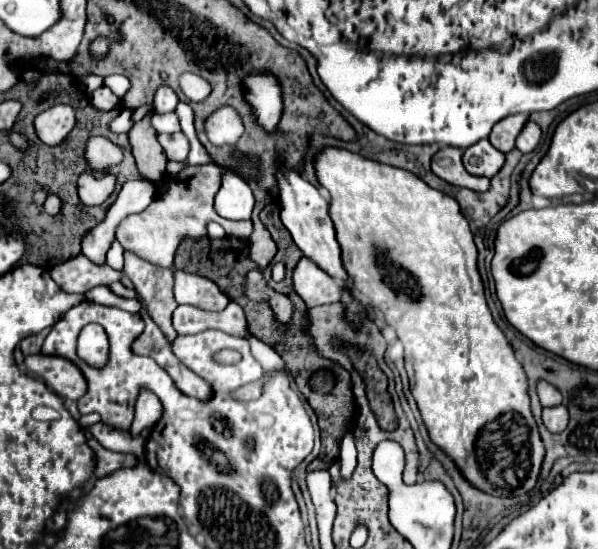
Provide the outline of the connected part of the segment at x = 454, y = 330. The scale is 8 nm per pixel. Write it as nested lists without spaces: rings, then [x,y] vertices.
[[[324,146],[322,152],[316,154],[314,172],[316,172],[318,182],[330,192],[330,218],[332,218],[334,228],[336,228],[336,240],[342,248],[342,264],[344,264],[344,270],[348,274],[350,290],[354,294],[358,294],[366,304],[380,310],[386,318],[386,324],[396,330],[398,340],[404,344],[410,390],[412,390],[416,404],[418,404],[422,420],[428,428],[430,440],[442,452],[446,452],[446,456],[456,464],[456,468],[460,468],[460,472],[464,472],[464,478],[474,488],[480,488],[482,492],[488,492],[488,494],[500,496],[500,498],[516,498],[516,496],[528,494],[538,482],[538,474],[540,474],[542,460],[544,460],[544,444],[542,444],[536,420],[534,420],[532,410],[530,410],[528,376],[526,376],[522,364],[518,362],[518,358],[514,356],[510,342],[506,340],[502,330],[492,320],[492,314],[488,310],[486,296],[484,296],[482,278],[480,278],[480,272],[476,266],[476,246],[472,240],[472,232],[470,232],[466,218],[460,214],[458,202],[452,196],[430,188],[428,184],[424,184],[424,180],[420,180],[416,174],[412,174],[408,170],[402,170],[402,168],[396,168],[390,164],[382,164],[382,162],[370,160],[370,158],[364,158],[362,154],[342,150],[342,148],[334,148],[334,146]]]

